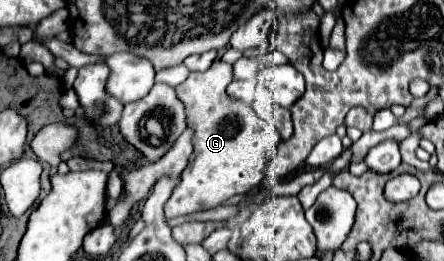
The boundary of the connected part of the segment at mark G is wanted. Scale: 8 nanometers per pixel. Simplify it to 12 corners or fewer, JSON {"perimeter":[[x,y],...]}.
{"perimeter":[[216,60],[174,90],[194,130],[166,218],[216,208],[266,174],[276,126],[226,92]]}

